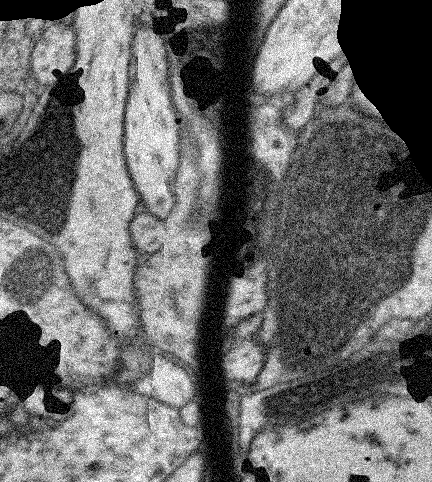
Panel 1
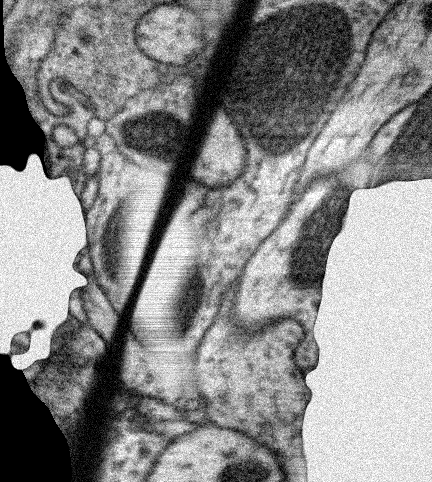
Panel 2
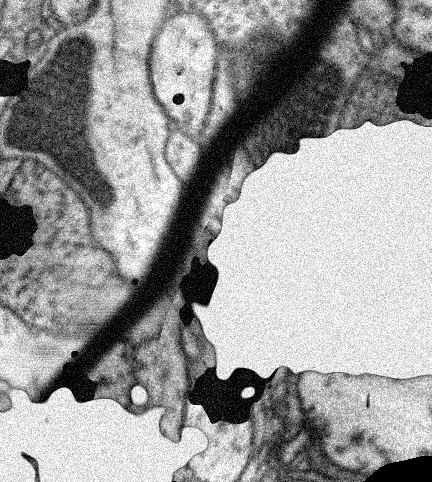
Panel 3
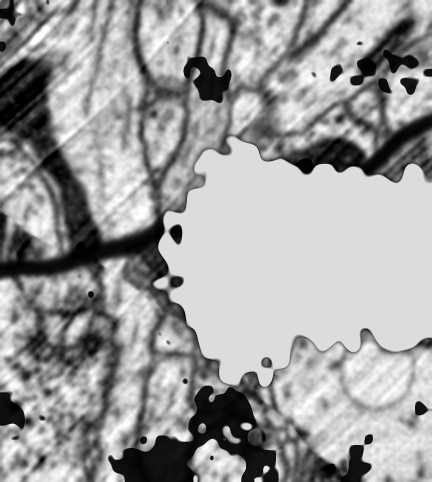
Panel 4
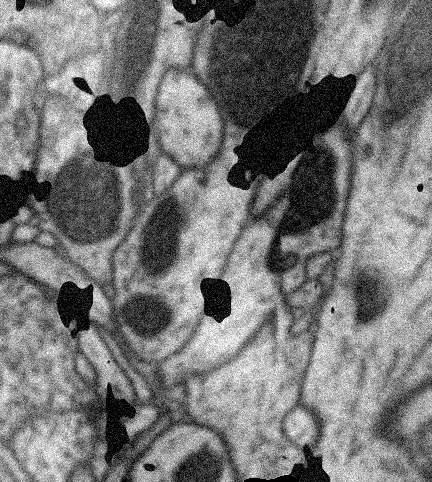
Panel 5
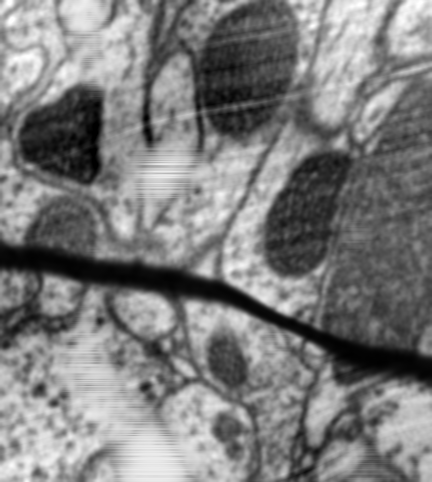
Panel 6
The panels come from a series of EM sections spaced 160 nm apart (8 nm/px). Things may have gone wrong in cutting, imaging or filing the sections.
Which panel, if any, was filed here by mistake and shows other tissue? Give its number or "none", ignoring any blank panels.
none

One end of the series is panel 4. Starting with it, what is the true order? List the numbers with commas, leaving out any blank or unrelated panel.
4, 3, 1, 6, 2, 5

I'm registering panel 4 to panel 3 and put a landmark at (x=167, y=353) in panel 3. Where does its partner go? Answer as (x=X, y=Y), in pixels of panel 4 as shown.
(x=175, y=396)

